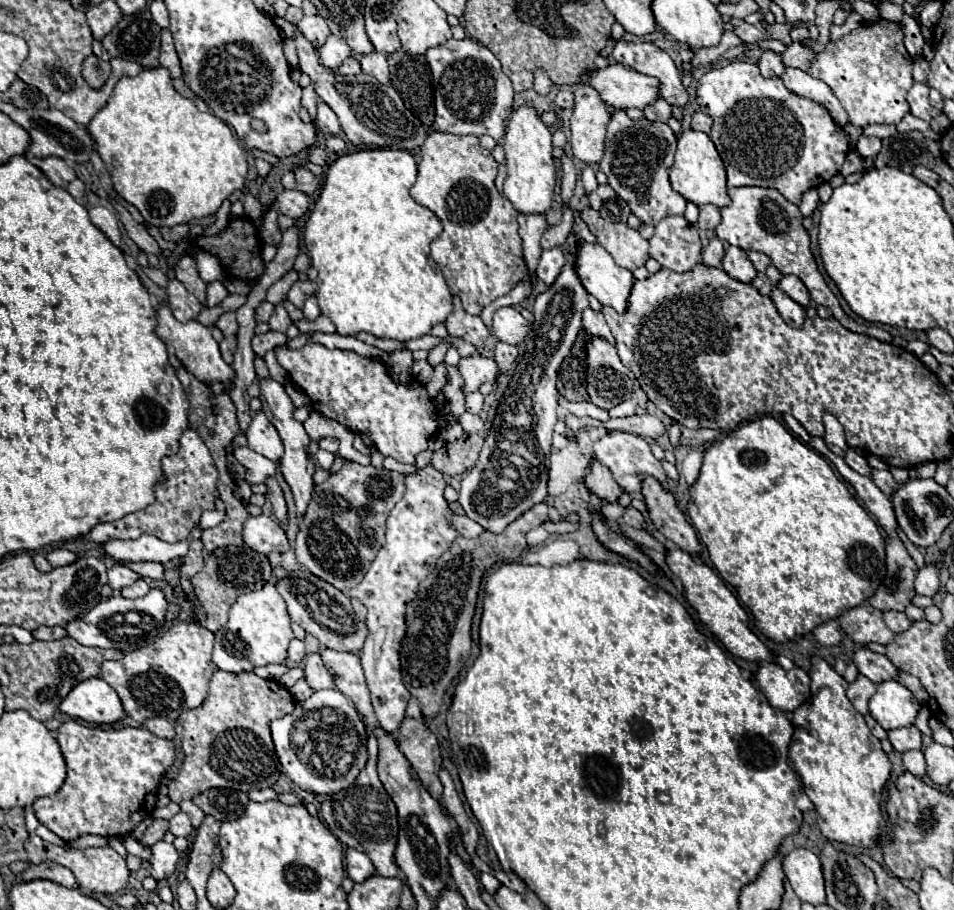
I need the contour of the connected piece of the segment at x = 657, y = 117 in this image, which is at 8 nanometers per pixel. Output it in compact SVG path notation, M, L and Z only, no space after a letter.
M656 97L656 101L650 103L650 105L644 109L644 117L650 119L650 121L662 121L662 123L666 123L666 121L672 117L670 105L668 105L662 97Z

